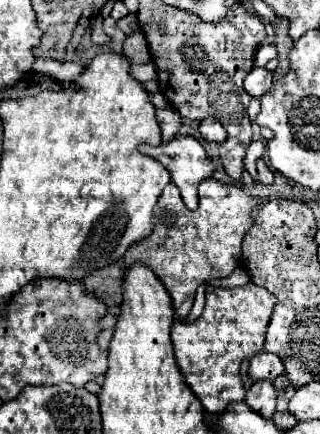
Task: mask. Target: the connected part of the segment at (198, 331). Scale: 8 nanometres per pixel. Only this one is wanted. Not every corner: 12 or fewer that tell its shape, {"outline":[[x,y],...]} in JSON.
{"outline":[[209,285],[173,323],[179,371],[207,413],[245,399],[277,297]]}

